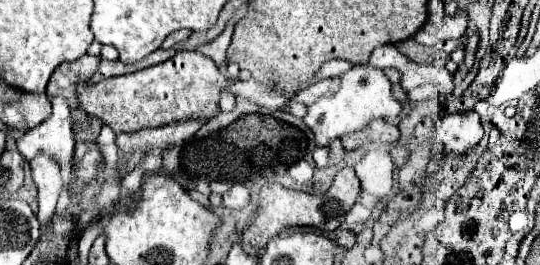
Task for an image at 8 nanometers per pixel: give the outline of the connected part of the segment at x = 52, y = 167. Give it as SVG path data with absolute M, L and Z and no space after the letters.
M38 153L30 161L30 171L32 171L32 179L38 187L38 195L40 195L40 211L36 217L38 217L40 225L46 227L54 217L56 201L62 191L60 165L54 161L54 157L50 157L46 153Z

